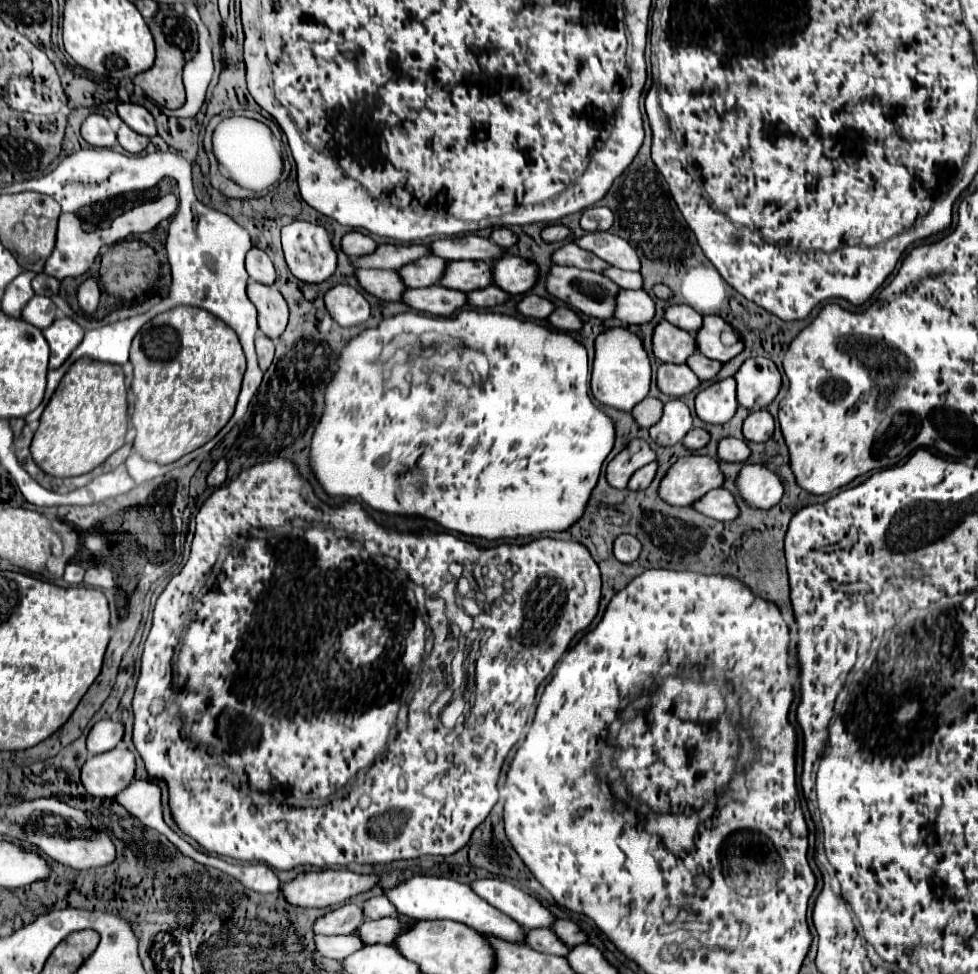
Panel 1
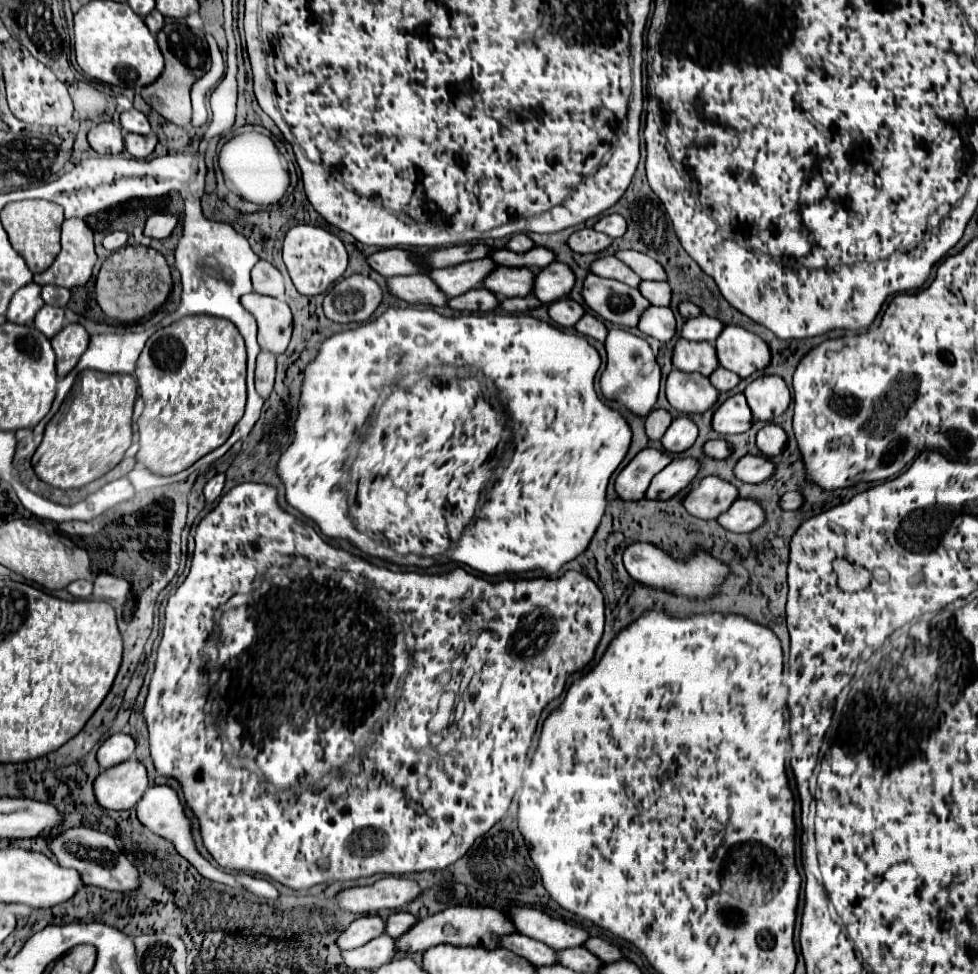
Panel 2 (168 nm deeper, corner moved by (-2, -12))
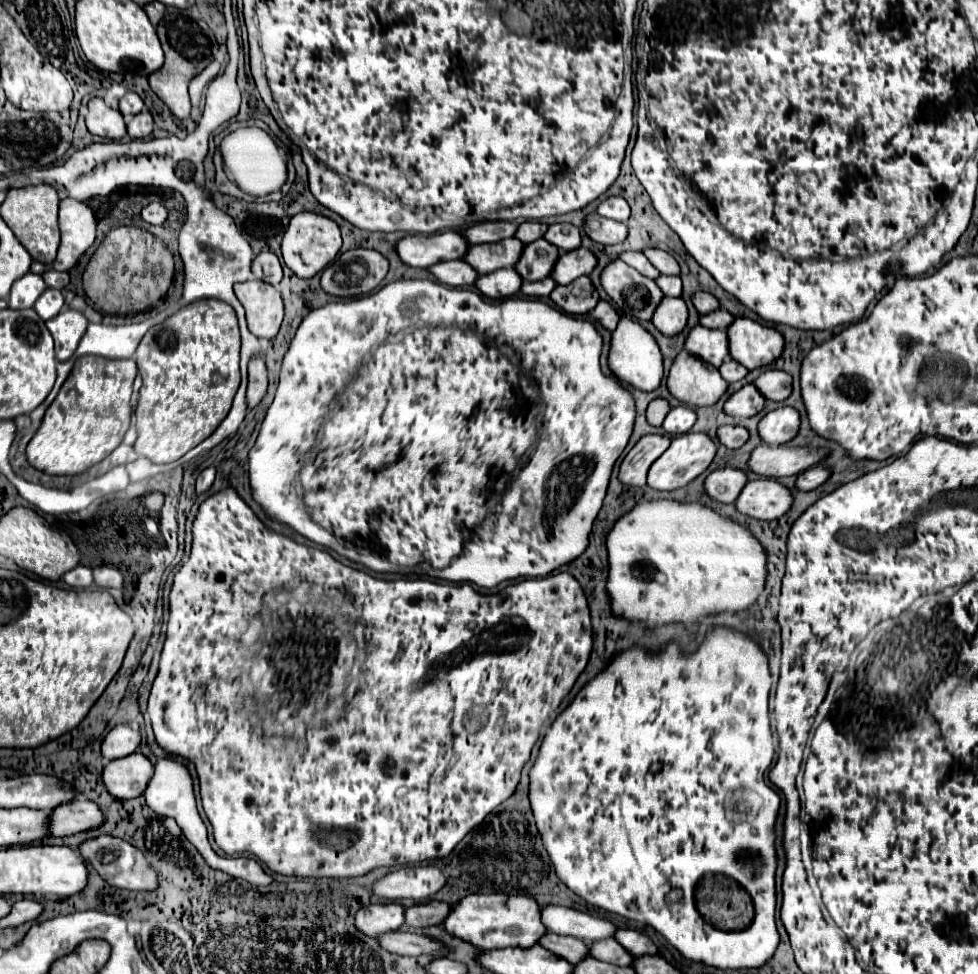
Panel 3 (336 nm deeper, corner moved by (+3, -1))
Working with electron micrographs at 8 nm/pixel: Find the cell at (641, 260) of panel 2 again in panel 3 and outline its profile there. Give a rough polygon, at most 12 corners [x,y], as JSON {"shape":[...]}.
{"shape":[[647,248],[645,256],[661,274],[679,274],[679,262],[665,250]]}

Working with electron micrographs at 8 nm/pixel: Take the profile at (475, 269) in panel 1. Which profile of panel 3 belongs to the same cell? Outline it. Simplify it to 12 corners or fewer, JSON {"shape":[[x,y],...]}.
{"shape":[[535,240],[525,246],[515,270],[527,282],[551,274],[557,246]]}

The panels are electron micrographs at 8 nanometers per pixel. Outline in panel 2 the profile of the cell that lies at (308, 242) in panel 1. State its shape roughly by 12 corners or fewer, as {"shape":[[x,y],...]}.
{"shape":[[296,225],[284,263],[296,291],[324,293],[348,265],[344,243]]}

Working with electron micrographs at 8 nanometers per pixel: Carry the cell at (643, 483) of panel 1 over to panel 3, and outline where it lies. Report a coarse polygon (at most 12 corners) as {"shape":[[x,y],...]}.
{"shape":[[707,434],[673,438],[653,462],[647,484],[683,488],[717,454]]}

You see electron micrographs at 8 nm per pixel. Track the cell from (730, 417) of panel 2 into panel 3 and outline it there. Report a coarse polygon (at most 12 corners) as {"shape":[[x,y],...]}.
{"shape":[[755,384],[743,386],[725,402],[729,416],[755,416],[765,396]]}

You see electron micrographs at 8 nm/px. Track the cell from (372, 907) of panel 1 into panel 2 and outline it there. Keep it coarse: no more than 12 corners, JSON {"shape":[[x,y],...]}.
{"shape":[[406,911],[386,917],[386,935],[400,937],[416,917]]}

